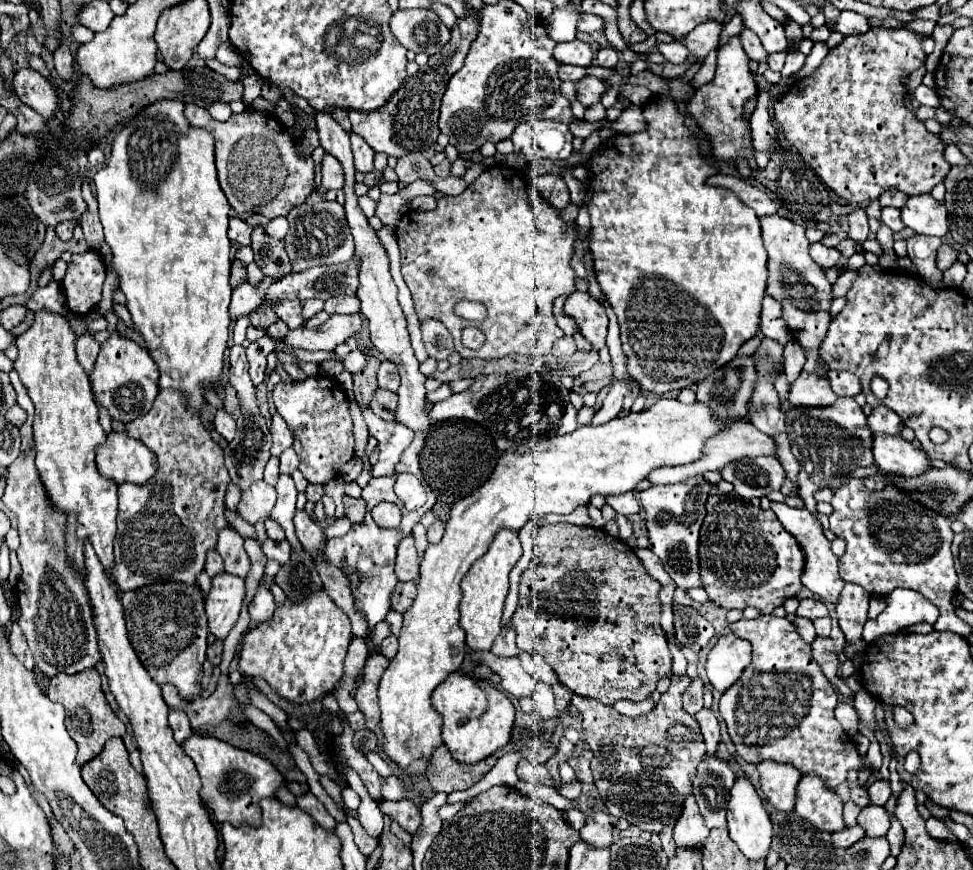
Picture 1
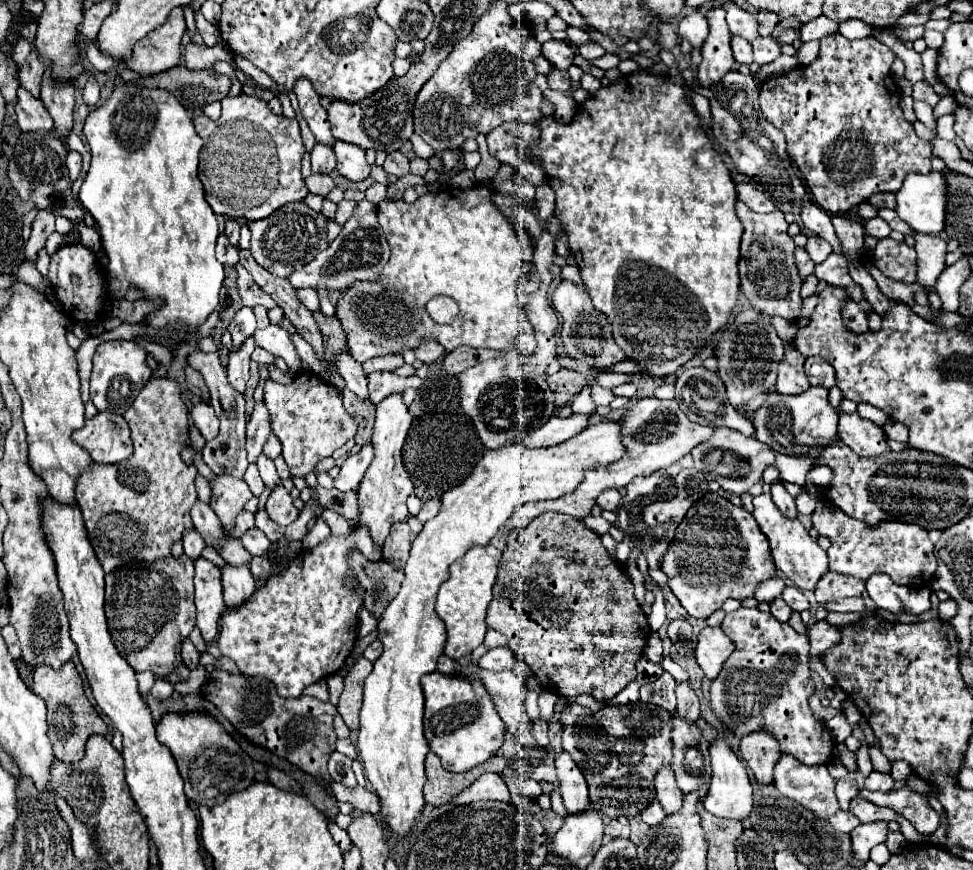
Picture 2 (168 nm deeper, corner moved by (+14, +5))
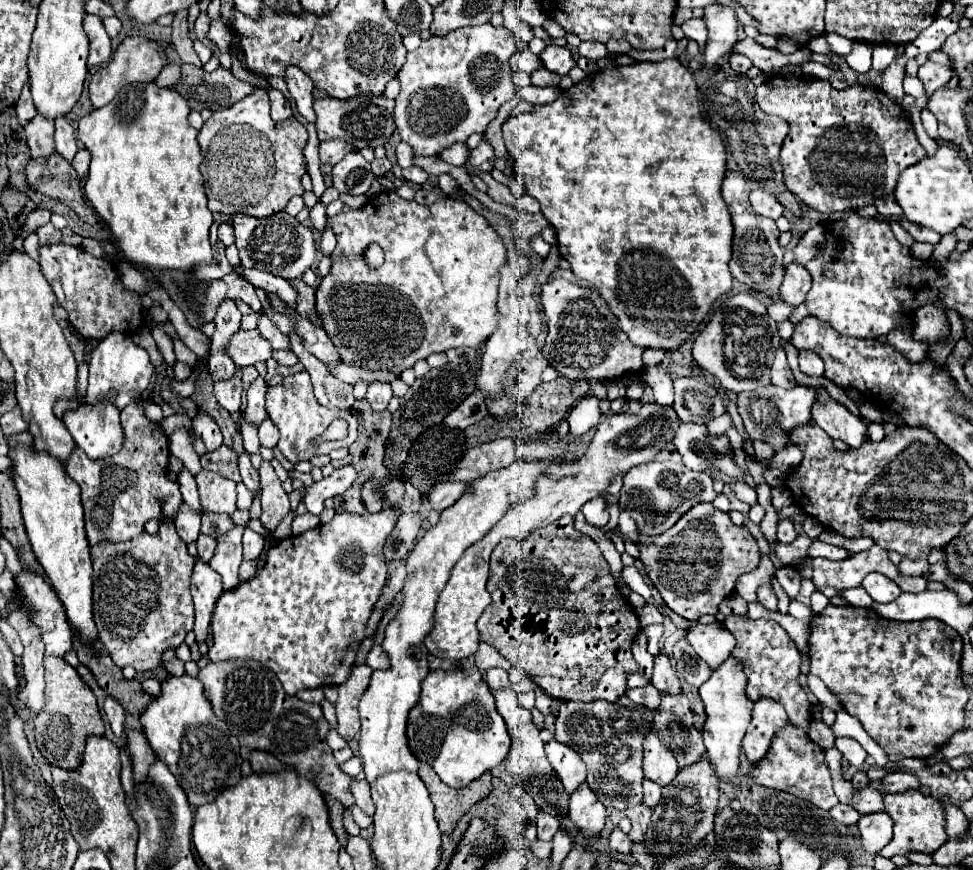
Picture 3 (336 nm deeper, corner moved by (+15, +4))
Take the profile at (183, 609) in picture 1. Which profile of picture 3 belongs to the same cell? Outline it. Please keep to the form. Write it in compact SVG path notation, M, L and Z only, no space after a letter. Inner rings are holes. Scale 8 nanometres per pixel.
M160 523L158 535L144 533L136 539L130 539L128 543L100 543L100 547L92 547L90 551L92 551L92 563L94 563L94 621L98 627L100 641L106 647L108 655L112 657L112 661L118 667L132 665L136 671L152 671L152 669L162 667L162 653L174 645L180 645L184 641L186 633L192 631L192 625L194 625L194 605L192 605L192 597L190 597L190 575L192 575L192 567L194 567L194 557L186 551L186 545L178 537L172 523Z

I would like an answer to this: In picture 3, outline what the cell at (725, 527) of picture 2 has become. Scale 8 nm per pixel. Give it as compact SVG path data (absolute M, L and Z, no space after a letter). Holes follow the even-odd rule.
M712 503L694 505L672 529L656 539L638 537L640 559L664 603L678 615L698 621L702 615L716 615L718 605L734 593L740 575L760 565L760 547L744 525L734 525L728 513L718 511Z

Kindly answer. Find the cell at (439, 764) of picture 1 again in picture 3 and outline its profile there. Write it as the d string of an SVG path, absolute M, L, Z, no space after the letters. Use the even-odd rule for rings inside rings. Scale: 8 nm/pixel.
M420 763L418 771L420 779L424 781L430 799L436 809L436 821L440 831L450 833L456 825L456 821L480 799L484 799L492 791L492 773L486 771L486 775L480 775L476 781L462 789L452 789L446 783L440 783L440 777L428 763Z

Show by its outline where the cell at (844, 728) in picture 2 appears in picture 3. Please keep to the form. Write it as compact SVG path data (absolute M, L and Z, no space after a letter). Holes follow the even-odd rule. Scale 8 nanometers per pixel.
M844 709L838 711L836 713L836 721L834 721L834 725L830 729L832 729L834 737L850 737L850 739L856 739L866 749L866 753L870 757L874 757L874 761L876 761L878 767L886 767L888 755L874 743L874 739L870 739L870 735L864 731L862 723L854 715L850 715Z

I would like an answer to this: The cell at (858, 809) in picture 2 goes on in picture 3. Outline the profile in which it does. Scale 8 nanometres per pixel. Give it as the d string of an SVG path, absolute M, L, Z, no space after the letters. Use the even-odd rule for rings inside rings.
M836 747L826 749L824 753L826 753L826 763L828 763L828 767L830 767L830 773L832 773L834 793L836 793L836 797L840 799L840 803L854 807L860 815L870 815L870 813L880 813L880 811L884 811L882 793L880 793L878 789L872 789L872 787L856 789L856 787L850 785L850 781L844 777L842 765L840 765L842 753L840 753Z

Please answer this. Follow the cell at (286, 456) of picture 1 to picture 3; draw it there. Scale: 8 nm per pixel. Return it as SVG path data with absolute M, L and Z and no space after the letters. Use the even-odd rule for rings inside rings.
M266 419L266 421L258 427L258 435L260 435L262 447L268 447L268 449L274 449L276 443L278 443L278 437L280 437L276 425L274 425L270 419Z

